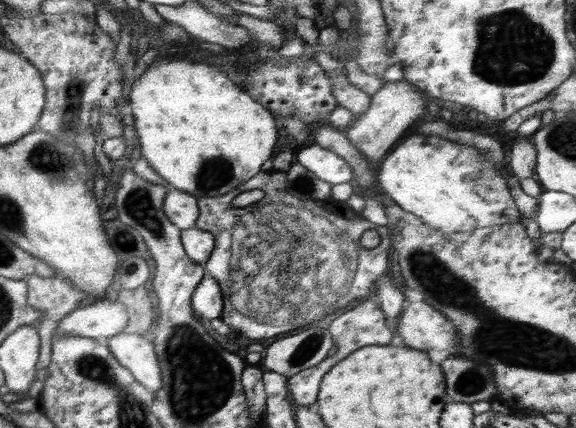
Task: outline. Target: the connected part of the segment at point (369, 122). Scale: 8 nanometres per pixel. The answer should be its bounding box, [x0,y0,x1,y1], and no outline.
[346,78,431,167]

